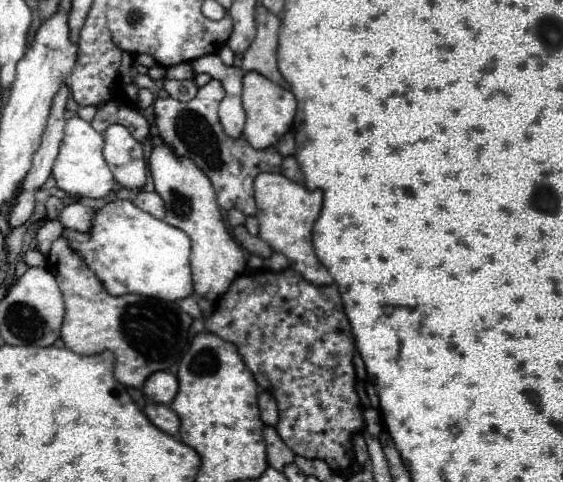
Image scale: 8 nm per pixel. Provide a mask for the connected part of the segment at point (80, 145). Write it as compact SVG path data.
M79 116L69 118L65 124L65 136L59 148L59 156L53 164L53 178L57 182L57 188L63 192L83 198L105 198L115 184L113 174L103 158L103 134L93 130L91 124Z

